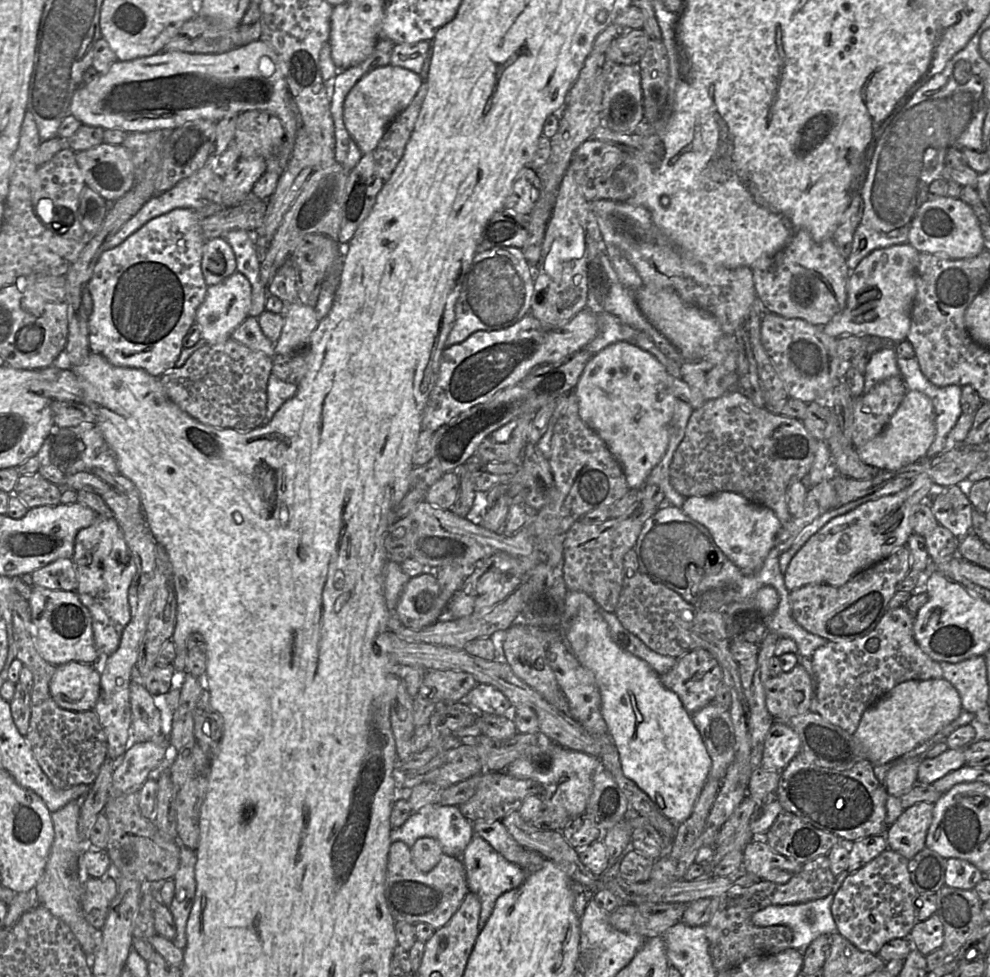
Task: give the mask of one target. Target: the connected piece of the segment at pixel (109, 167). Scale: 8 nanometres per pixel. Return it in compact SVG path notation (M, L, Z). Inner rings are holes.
M103 142L75 153L85 184L108 203L122 198L134 186L135 167L132 156L122 144Z

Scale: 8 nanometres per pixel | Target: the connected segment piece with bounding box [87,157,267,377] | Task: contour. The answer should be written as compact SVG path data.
M262 157L240 158L234 168L223 177L221 185L221 195L223 205L210 203L202 209L191 208L176 208L166 214L160 215L148 221L144 226L131 234L125 241L118 246L105 250L99 260L97 261L91 280L87 284L87 289L93 298L93 309L88 315L88 329L89 329L89 348L90 352L100 354L107 359L107 361L117 367L138 368L146 371L151 376L159 377L166 373L167 370L175 367L175 363L179 358L181 350L183 349L183 338L187 334L189 328L196 322L196 312L203 302L207 293L207 284L205 283L201 260L203 254L203 247L206 242L204 238L201 222L204 218L209 217L218 211L230 207L234 207L243 203L251 194L255 182L264 174L267 165Z

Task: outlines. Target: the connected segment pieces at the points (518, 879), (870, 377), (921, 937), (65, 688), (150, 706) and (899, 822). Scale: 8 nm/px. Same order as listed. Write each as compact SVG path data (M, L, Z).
M475 833L462 854L461 860L467 873L468 889L477 895L481 903L480 932L491 916L496 900L503 893L519 887L528 873L518 865L506 860L486 840Z
M888 342L889 345L893 347L884 347L880 350L877 350L872 353L869 362L866 365L866 369L864 372L864 393L869 392L877 383L886 380L890 377L901 376L899 368L897 366L897 353L895 351L895 346L897 343Z
M936 914L924 921L918 921L912 928L908 939L913 949L919 950L924 956L941 948L943 944L943 925Z
M70 661L56 666L49 684L52 699L63 709L94 710L100 693L100 674L94 664Z
M130 682L129 701L131 724L129 728L128 748L132 745L163 735L163 721L153 696L142 684Z
M919 802L906 808L884 833L888 849L908 860L925 848L927 831L932 822L934 803Z

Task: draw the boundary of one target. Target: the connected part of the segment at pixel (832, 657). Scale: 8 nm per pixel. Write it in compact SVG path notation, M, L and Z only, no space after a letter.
M904 606L888 609L868 634L850 641L829 641L819 647L810 659L810 674L814 678L811 711L849 734L854 734L864 711L899 683L908 680L943 678L940 663L925 654L914 639L914 620L915 613L910 613Z

